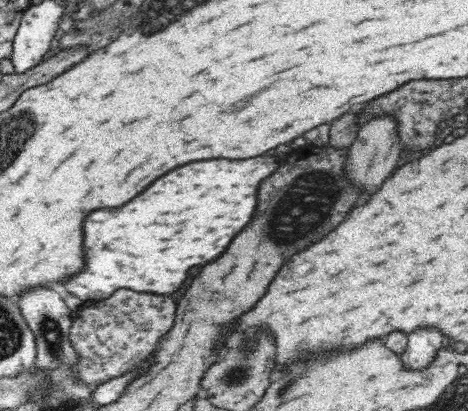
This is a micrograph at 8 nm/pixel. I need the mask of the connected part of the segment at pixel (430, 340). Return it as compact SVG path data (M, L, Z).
M419 328L409 334L409 344L401 358L407 368L421 371L431 364L441 346L443 346L443 334L437 328L425 328L425 330Z

